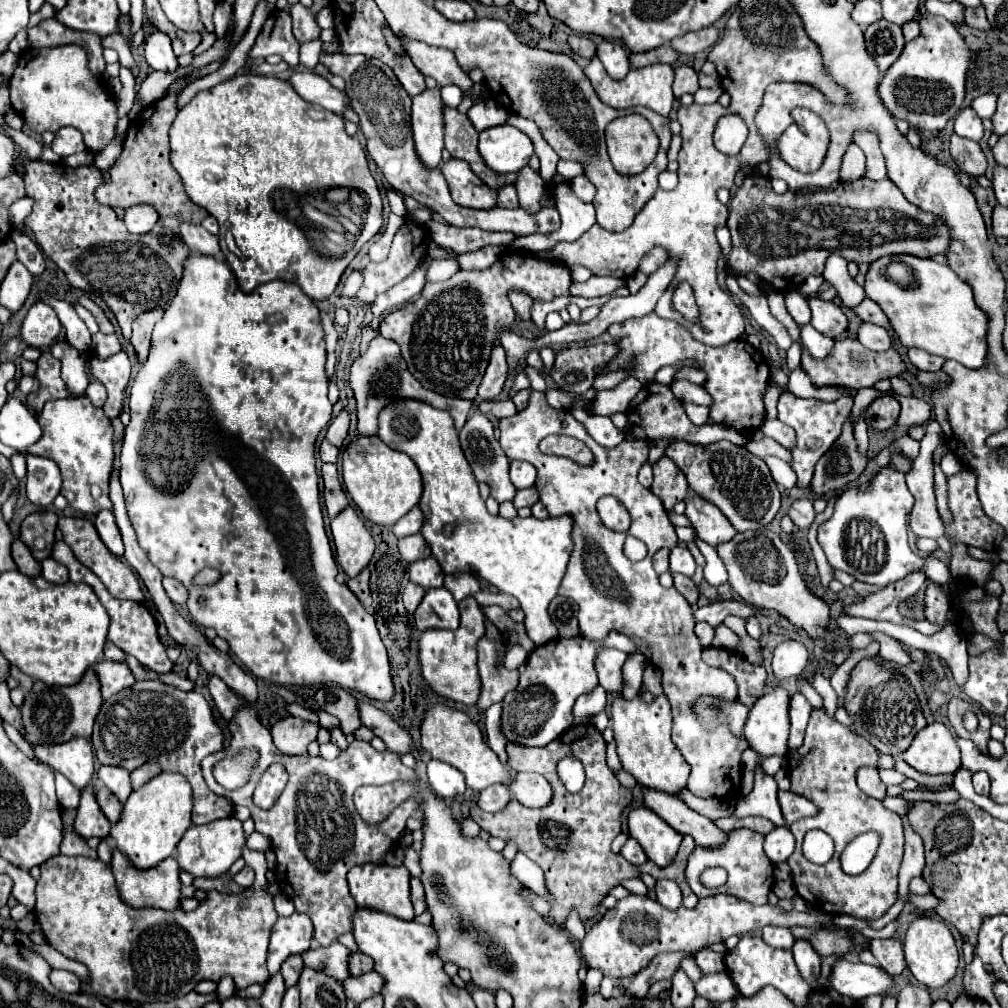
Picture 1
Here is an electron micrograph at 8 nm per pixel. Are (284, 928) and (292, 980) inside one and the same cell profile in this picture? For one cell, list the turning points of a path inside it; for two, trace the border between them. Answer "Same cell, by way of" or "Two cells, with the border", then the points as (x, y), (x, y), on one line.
Two cells, with the border (279, 973), (279, 971), (281, 970), (281, 965), (290, 956), (299, 954)

